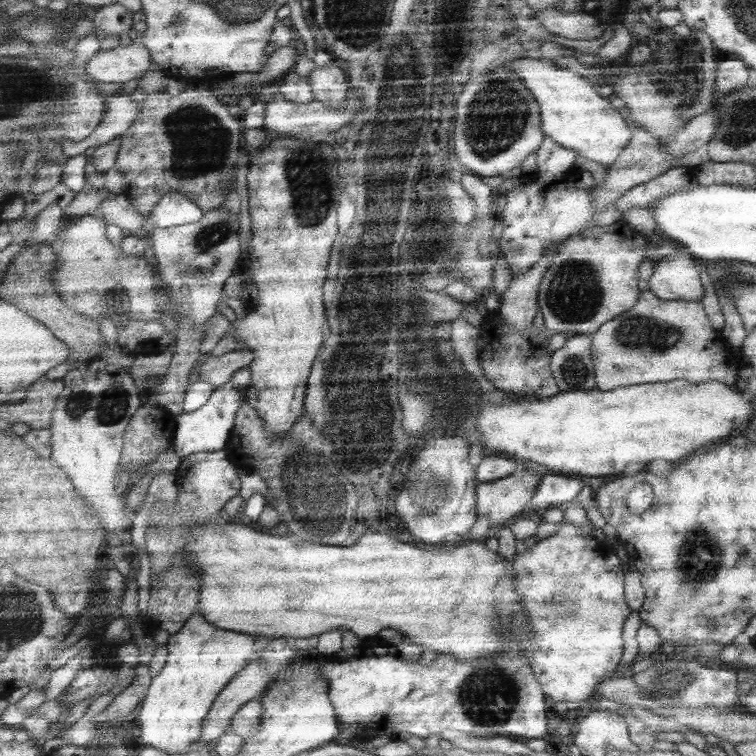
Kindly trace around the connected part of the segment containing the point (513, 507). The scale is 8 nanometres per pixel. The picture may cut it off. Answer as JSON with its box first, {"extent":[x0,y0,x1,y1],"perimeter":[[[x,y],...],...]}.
{"extent":[477,470,543,526],"perimeter":[[[517,470],[509,478],[481,484],[477,486],[477,498],[479,498],[479,516],[489,516],[493,526],[509,526],[519,514],[527,512],[527,504],[531,502],[535,488],[543,476],[533,470]]]}

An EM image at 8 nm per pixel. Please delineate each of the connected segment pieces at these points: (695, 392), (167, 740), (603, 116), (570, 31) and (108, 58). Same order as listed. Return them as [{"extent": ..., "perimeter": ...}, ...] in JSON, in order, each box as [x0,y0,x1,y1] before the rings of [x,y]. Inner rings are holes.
[{"extent":[477,382,751,476],"perimeter":[[[655,382],[641,386],[623,386],[609,392],[599,390],[575,390],[559,392],[553,398],[519,398],[519,402],[503,406],[483,406],[477,416],[477,432],[481,432],[483,448],[493,456],[509,456],[517,462],[531,460],[547,468],[553,476],[609,476],[627,474],[635,468],[649,464],[651,460],[681,462],[693,454],[707,452],[721,444],[727,444],[731,436],[741,434],[743,428],[751,428],[751,400],[743,396],[735,386],[723,382]]]},{"extent":[135,612,257,754],"perimeter":[[[197,612],[181,632],[167,640],[167,650],[167,666],[151,680],[153,684],[145,692],[135,714],[141,728],[137,744],[159,748],[169,754],[189,754],[191,748],[199,748],[197,740],[203,736],[205,718],[213,710],[213,704],[225,686],[229,686],[253,662],[257,640],[217,628]]]},{"extent":[511,56,631,168],"perimeter":[[[523,56],[521,60],[511,62],[511,68],[537,100],[541,112],[541,130],[545,136],[559,146],[571,148],[579,156],[597,162],[601,168],[609,168],[609,164],[615,162],[617,154],[621,154],[621,148],[625,148],[629,142],[631,128],[627,126],[625,116],[613,108],[607,98],[597,94],[597,86],[587,84],[581,76],[561,70],[551,60],[543,58],[535,60]]]},{"extent":[535,8,609,40],"perimeter":[[[557,8],[535,10],[535,18],[551,36],[557,34],[569,40],[595,40],[609,26],[609,22],[601,22],[595,16],[581,12],[565,12]]]},{"extent":[87,42,153,82],"perimeter":[[[141,42],[131,46],[119,46],[115,50],[99,50],[87,64],[87,72],[95,82],[131,82],[145,78],[153,66],[149,48]]]}]

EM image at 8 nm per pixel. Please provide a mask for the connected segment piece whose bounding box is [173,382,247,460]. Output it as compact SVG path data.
M231 382L223 384L215 390L215 394L209 398L209 402L199 408L197 412L183 412L181 416L177 416L177 430L175 430L175 440L173 440L173 448L175 454L183 460L191 454L201 454L201 452L221 452L227 448L227 442L233 434L235 428L235 414L239 412L239 408L243 406L243 402L247 400L245 394L241 394Z

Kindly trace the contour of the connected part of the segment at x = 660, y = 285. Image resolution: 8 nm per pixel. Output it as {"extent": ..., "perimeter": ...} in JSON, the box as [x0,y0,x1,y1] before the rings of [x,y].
{"extent":[649,250,703,302],"perimeter":[[[675,250],[673,254],[661,258],[659,262],[653,264],[653,274],[649,278],[649,292],[655,294],[655,298],[667,302],[667,300],[679,300],[679,302],[701,302],[703,298],[703,288],[699,282],[699,272],[695,262],[687,252]]]}

